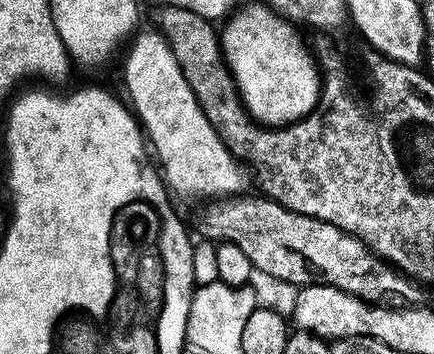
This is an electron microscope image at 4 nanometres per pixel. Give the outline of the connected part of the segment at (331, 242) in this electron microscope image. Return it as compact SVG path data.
M229 196L223 200L213 201L204 210L204 215L200 218L200 234L201 239L207 240L209 243L219 244L221 242L229 242L234 244L238 248L242 248L242 252L246 252L246 256L250 256L253 267L257 271L260 270L264 274L269 274L272 278L277 278L280 282L289 282L290 285L296 286L295 288L303 287L305 284L319 284L322 286L329 286L330 288L338 288L354 296L355 298L361 298L364 301L371 302L373 304L384 304L389 300L388 298L404 298L408 294L408 285L410 285L409 279L405 275L401 274L395 266L391 266L390 263L385 262L383 258L379 258L376 254L369 250L368 246L362 240L358 240L354 236L350 236L345 230L340 230L334 224L326 224L322 220L317 218L311 218L305 214L295 214L293 210L288 210L285 206L281 206L279 202L273 202L271 197L259 196L260 198L248 198L249 196Z

